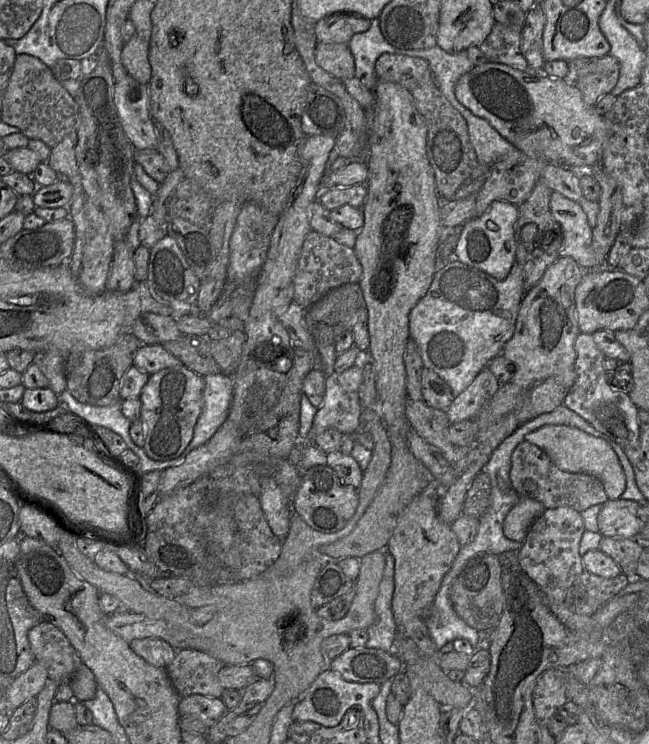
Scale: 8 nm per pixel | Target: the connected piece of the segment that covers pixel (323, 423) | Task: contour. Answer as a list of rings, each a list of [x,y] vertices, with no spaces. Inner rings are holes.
[[[361,363],[340,373],[332,373],[325,379],[325,394],[322,404],[317,408],[314,421],[308,433],[307,443],[312,444],[314,438],[327,429],[336,429],[343,436],[354,434],[360,429],[362,406],[359,389],[363,382]]]

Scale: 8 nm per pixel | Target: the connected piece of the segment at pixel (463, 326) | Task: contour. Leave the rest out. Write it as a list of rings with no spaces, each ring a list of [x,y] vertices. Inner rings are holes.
[[[455,258],[447,263],[439,263],[426,295],[416,303],[409,314],[410,339],[418,346],[424,367],[433,370],[443,379],[454,396],[459,395],[492,359],[501,355],[504,345],[514,333],[524,294],[523,268],[516,261],[503,280],[497,280]]]

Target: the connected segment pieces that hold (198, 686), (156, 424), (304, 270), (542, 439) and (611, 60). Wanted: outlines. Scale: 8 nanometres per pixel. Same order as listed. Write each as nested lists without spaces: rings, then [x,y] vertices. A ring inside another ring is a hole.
[[[179,649],[173,661],[166,667],[175,690],[181,697],[193,694],[221,698],[223,687],[218,673],[223,664],[204,651]]]
[[[184,364],[165,368],[150,375],[140,394],[146,454],[156,461],[179,457],[193,438],[194,428],[204,406],[204,377]]]
[[[312,230],[304,240],[293,277],[293,302],[307,309],[332,289],[344,284],[359,283],[361,275],[362,267],[354,248]]]
[[[547,425],[527,434],[524,441],[543,450],[560,470],[570,473],[585,473],[599,479],[609,500],[619,499],[625,491],[626,478],[619,458],[603,439],[569,426]]]
[[[610,54],[590,59],[575,83],[582,93],[585,104],[595,107],[598,100],[615,87],[619,73],[620,63]]]

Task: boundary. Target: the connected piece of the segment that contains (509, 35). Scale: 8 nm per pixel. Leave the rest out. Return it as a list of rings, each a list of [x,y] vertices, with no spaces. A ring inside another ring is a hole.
[[[495,22],[490,34],[478,47],[488,62],[526,71],[528,64],[520,50],[521,32]]]

